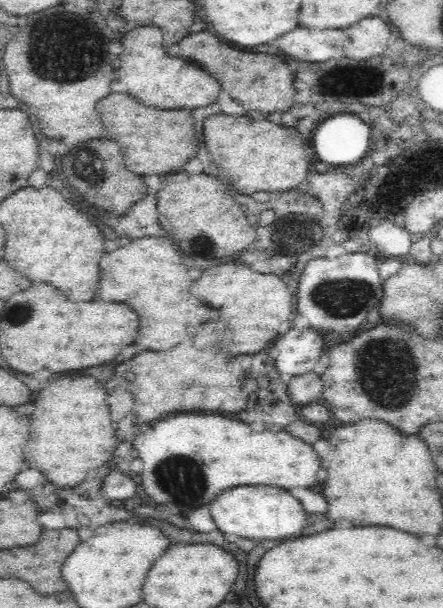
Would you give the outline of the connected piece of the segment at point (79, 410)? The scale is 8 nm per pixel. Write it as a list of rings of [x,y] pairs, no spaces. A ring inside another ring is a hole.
[[[64,377],[58,385],[52,383],[50,387],[42,389],[34,401],[34,409],[40,409],[40,413],[32,413],[30,417],[30,439],[24,449],[24,457],[32,469],[40,469],[48,481],[52,481],[58,487],[72,487],[86,479],[88,471],[102,467],[108,459],[112,459],[112,453],[116,449],[116,435],[110,425],[110,411],[106,403],[104,389],[92,379],[92,377],[76,377],[76,381]]]

